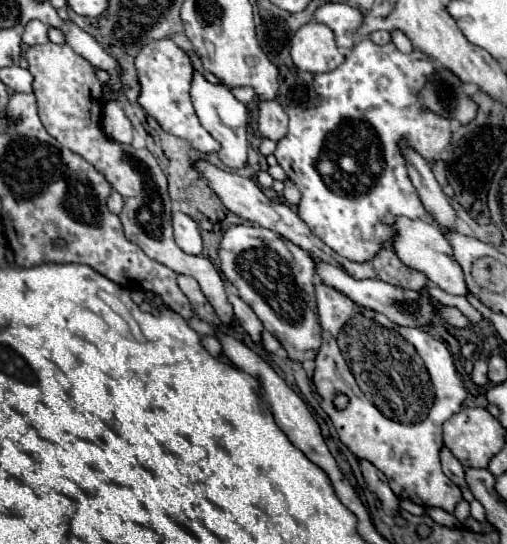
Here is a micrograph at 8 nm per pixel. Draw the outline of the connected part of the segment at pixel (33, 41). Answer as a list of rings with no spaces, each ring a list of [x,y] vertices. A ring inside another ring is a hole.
[[[30,21],[24,29],[22,41],[26,45],[38,45],[38,43],[48,43],[48,25],[44,25],[42,21]]]

